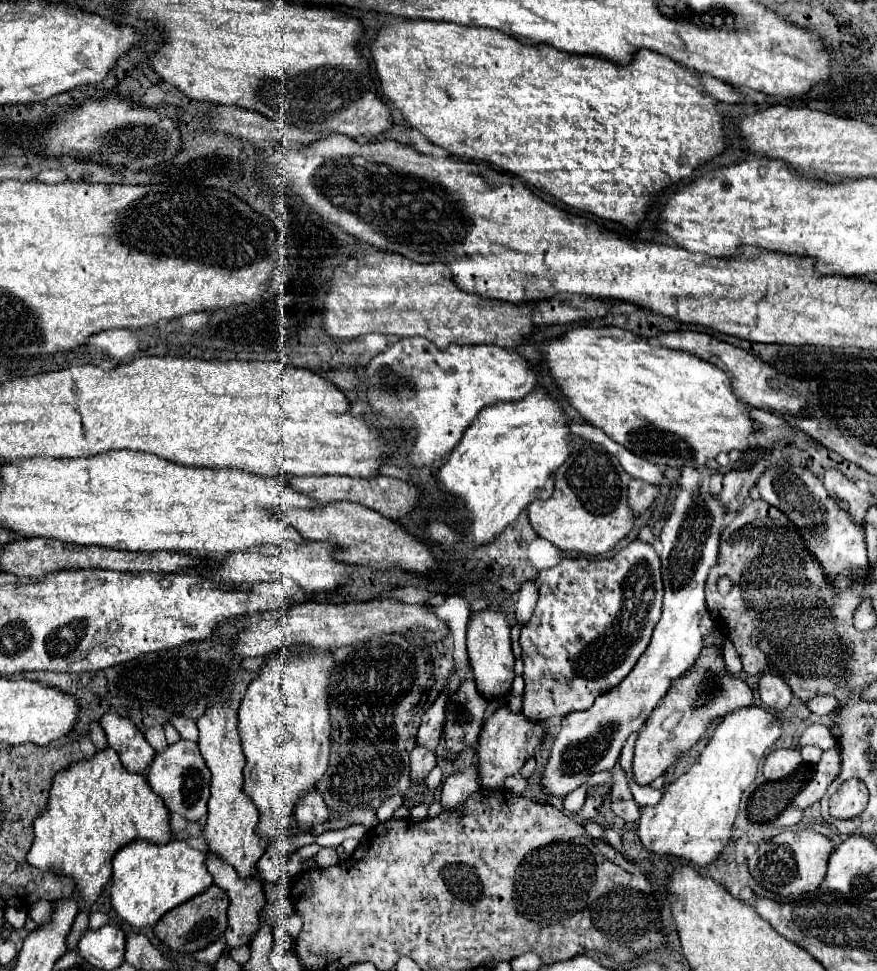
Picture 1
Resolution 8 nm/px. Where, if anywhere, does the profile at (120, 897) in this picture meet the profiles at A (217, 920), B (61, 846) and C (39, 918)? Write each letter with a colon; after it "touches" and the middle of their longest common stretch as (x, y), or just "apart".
A: touches (181, 903)
B: touches (128, 844)
C: apart

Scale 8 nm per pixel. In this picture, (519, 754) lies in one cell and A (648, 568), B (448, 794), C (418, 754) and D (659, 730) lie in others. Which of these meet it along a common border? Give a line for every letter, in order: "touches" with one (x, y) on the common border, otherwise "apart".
A: touches (529, 718)
B: touches (477, 775)
C: apart
D: apart

